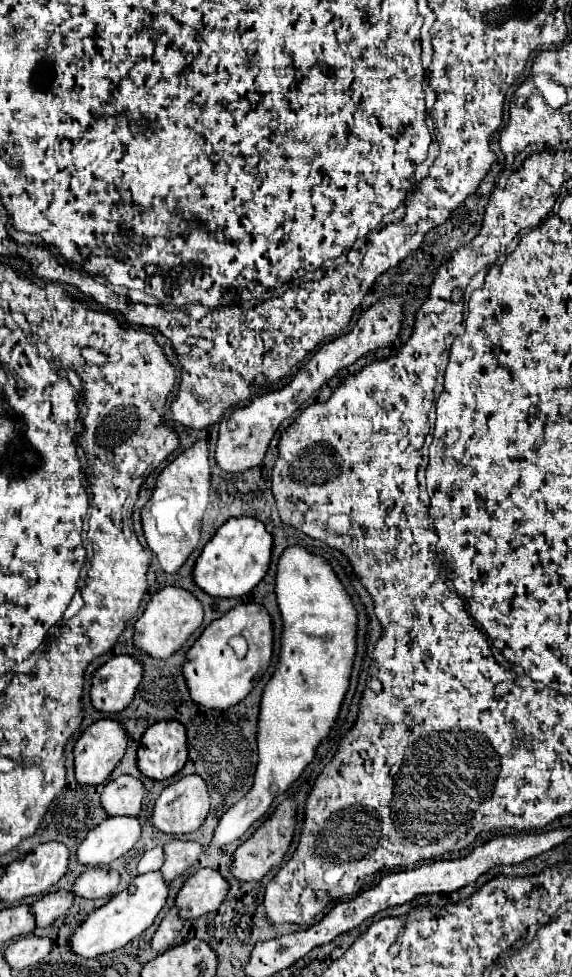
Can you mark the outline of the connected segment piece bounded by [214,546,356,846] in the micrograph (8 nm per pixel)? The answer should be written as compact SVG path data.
M290 546L282 552L276 568L276 602L282 614L282 638L280 638L280 656L276 670L268 684L264 686L262 700L260 700L260 716L258 716L258 766L254 774L252 790L234 804L218 822L214 830L214 842L218 846L226 846L246 834L246 830L260 820L272 800L286 792L286 788L302 774L302 770L312 762L314 752L322 738L328 736L336 716L340 712L340 704L348 690L348 680L352 672L352 662L356 654L356 610L342 588L338 576L330 568L330 564L304 550L302 546Z

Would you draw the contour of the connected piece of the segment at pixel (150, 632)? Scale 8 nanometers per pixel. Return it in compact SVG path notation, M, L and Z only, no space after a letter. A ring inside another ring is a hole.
M166 586L150 598L144 614L134 622L134 638L132 638L134 646L152 658L160 658L160 660L168 658L182 648L186 638L196 628L200 628L202 618L204 618L204 612L198 598L194 598L190 592L182 588Z

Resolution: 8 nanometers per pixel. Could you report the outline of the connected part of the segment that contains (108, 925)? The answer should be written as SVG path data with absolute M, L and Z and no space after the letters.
M150 872L136 876L128 888L114 894L104 906L96 908L86 916L86 920L70 934L68 946L74 954L82 958L98 958L102 954L110 954L122 946L126 946L132 938L140 936L162 910L168 898L168 884L162 880L160 872Z

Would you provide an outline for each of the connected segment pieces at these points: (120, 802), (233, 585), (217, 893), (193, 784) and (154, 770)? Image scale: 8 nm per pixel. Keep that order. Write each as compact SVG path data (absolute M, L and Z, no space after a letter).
M118 776L102 790L102 808L108 816L138 816L144 786L134 776Z
M250 516L230 518L224 522L212 540L202 548L194 570L192 580L208 596L214 598L238 598L248 594L266 574L272 552L272 536L266 532L264 524Z
M200 868L186 878L176 894L174 906L178 908L178 916L182 916L182 920L200 918L202 914L214 912L226 898L226 892L228 882L216 870Z
M192 774L192 776L180 778L178 782L174 782L162 790L162 794L158 796L158 800L154 802L154 808L152 808L152 824L164 834L180 836L180 834L198 830L204 824L208 810L210 810L210 796L208 796L206 782L200 776Z
M176 720L152 724L140 744L138 768L150 780L172 778L186 764L186 728Z

